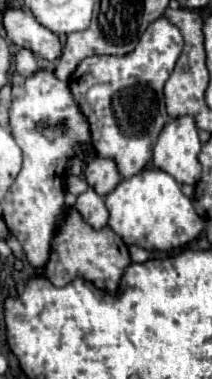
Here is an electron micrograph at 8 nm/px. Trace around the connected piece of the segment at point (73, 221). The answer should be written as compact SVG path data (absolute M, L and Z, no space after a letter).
M70 207L64 213L64 219L54 233L50 259L44 267L44 273L56 287L64 287L74 277L82 277L86 281L92 281L96 287L104 289L106 293L116 293L120 277L128 265L130 265L130 255L126 243L110 227L102 229L90 227L82 219L78 209Z

